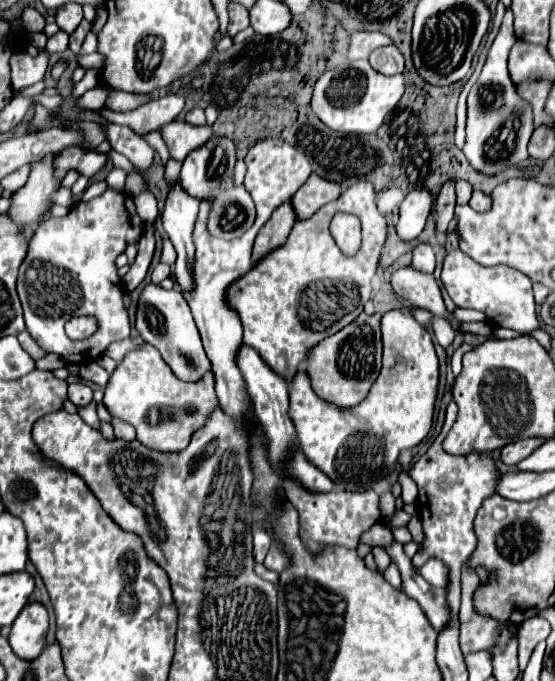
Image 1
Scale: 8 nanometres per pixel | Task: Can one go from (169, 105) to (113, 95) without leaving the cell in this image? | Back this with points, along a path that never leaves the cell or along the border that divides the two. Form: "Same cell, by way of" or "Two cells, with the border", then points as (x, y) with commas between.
Two cells, with the border (104, 107), (116, 112), (131, 112), (151, 102), (151, 100)

